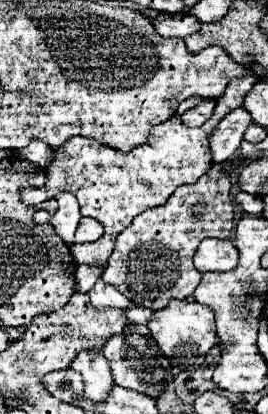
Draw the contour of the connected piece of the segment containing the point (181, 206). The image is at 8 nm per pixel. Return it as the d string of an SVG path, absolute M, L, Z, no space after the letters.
M213 164L197 184L181 186L173 196L151 210L141 212L117 236L115 250L105 264L103 282L115 286L123 296L139 306L161 310L171 300L193 294L201 272L193 266L193 254L203 238L229 238L233 230L231 182L221 164Z

